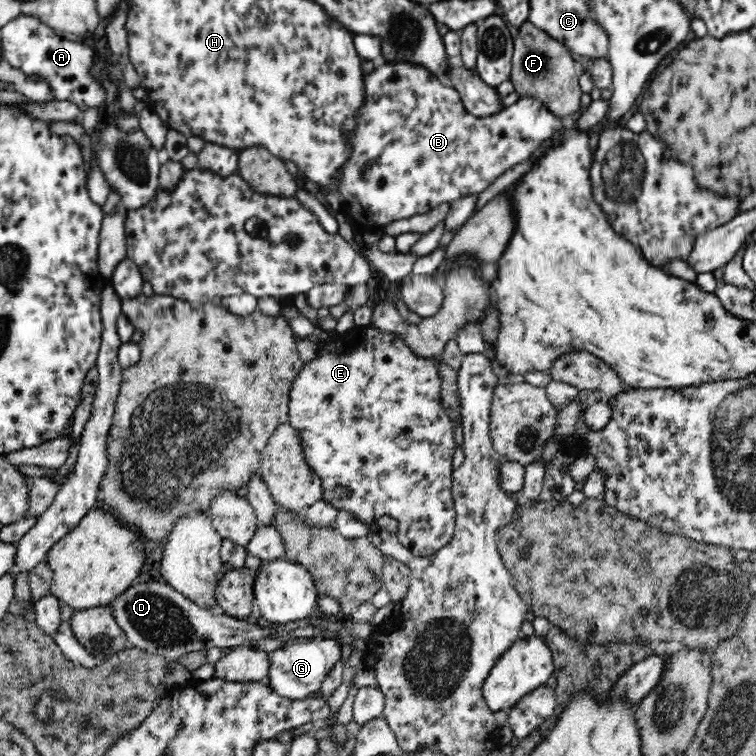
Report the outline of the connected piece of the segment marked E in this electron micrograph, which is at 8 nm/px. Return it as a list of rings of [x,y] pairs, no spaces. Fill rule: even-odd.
[[[355,326],[345,333],[335,331],[334,335],[318,342],[317,356],[304,363],[302,370],[293,380],[289,394],[289,422],[296,428],[298,437],[302,439],[302,453],[306,456],[306,464],[320,479],[323,500],[337,510],[351,512],[358,520],[372,524],[381,516],[391,516],[398,521],[398,538],[404,548],[407,548],[413,558],[428,558],[438,552],[447,542],[450,542],[455,529],[457,512],[454,509],[451,475],[453,454],[457,448],[454,440],[453,422],[441,405],[441,376],[438,374],[438,361],[432,358],[422,358],[412,352],[412,349],[400,339],[400,335],[382,331],[374,326]],[[340,486],[351,492],[346,499],[338,499],[332,490]]]

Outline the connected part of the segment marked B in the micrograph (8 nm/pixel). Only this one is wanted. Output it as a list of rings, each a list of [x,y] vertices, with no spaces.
[[[385,62],[381,67],[374,68],[370,76],[366,76],[364,104],[358,110],[357,121],[358,132],[346,134],[346,139],[348,139],[348,142],[346,142],[348,146],[346,147],[350,147],[350,158],[344,162],[342,174],[338,174],[338,178],[336,178],[338,179],[337,195],[344,202],[341,204],[342,208],[340,211],[349,220],[352,228],[355,228],[353,232],[362,232],[365,237],[372,230],[382,233],[384,226],[397,220],[408,219],[415,214],[424,214],[443,202],[451,203],[463,196],[477,195],[485,188],[488,188],[508,168],[512,168],[515,164],[520,164],[520,162],[525,162],[533,154],[536,154],[539,150],[538,148],[540,148],[540,144],[544,140],[555,137],[558,129],[562,128],[561,119],[544,107],[539,99],[532,97],[521,97],[518,102],[514,102],[512,106],[507,106],[496,114],[490,114],[486,118],[476,118],[466,110],[460,98],[460,93],[452,88],[450,84],[445,84],[443,80],[430,75],[419,64],[408,64],[407,62]]]

